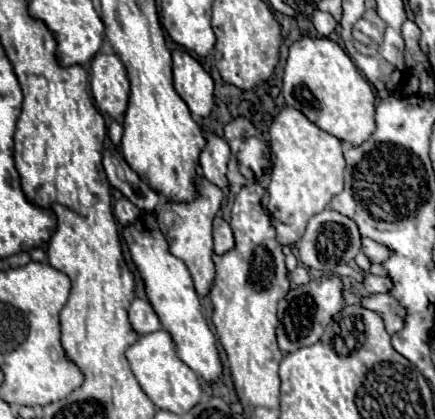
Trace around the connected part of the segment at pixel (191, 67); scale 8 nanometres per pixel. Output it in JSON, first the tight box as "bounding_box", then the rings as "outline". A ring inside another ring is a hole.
{"bounding_box":[172,50,214,118],"outline":[[[186,50],[172,52],[174,88],[190,112],[206,118],[214,106],[214,82],[210,74]]]}

